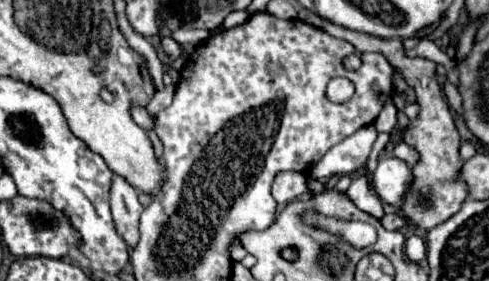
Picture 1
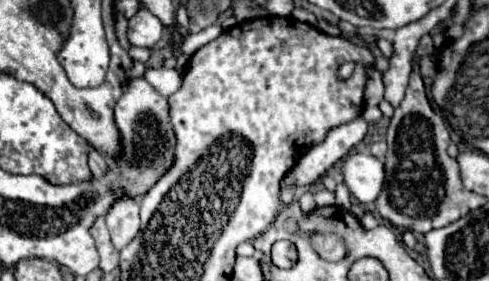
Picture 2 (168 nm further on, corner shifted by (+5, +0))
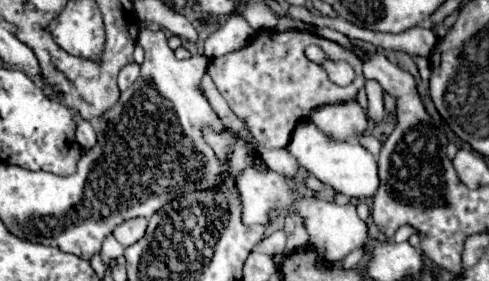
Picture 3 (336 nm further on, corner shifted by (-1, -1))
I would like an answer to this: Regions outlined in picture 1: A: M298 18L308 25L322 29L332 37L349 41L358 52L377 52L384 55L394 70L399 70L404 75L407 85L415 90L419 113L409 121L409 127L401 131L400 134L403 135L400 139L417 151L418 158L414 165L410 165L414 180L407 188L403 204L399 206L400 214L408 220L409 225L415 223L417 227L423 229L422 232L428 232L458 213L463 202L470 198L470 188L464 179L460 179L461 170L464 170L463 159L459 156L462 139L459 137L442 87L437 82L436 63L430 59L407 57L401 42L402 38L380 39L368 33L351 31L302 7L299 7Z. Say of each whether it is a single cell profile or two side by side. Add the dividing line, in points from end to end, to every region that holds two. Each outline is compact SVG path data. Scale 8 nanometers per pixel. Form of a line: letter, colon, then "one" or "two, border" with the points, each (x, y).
A: one

